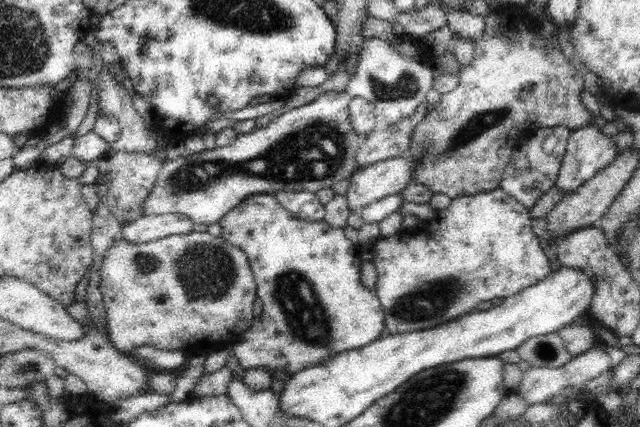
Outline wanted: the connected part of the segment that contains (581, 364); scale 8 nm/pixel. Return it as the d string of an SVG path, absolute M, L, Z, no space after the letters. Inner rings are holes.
M591 348L589 351L571 358L566 365L559 368L530 367L523 373L523 380L515 393L523 397L528 405L559 400L561 390L565 387L581 387L600 377L614 363L605 348Z

